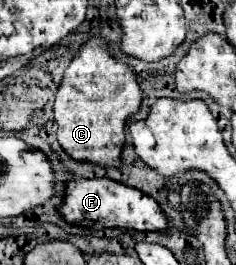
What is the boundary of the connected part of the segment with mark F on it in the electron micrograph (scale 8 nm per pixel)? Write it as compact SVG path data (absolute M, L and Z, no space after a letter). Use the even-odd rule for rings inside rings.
M71 179L67 183L67 193L65 193L65 203L59 207L61 215L69 223L85 225L91 229L103 229L103 227L121 227L121 229L131 229L131 231L167 231L169 219L159 207L159 203L151 197L145 195L139 189L133 189L129 185L117 183L113 179Z

